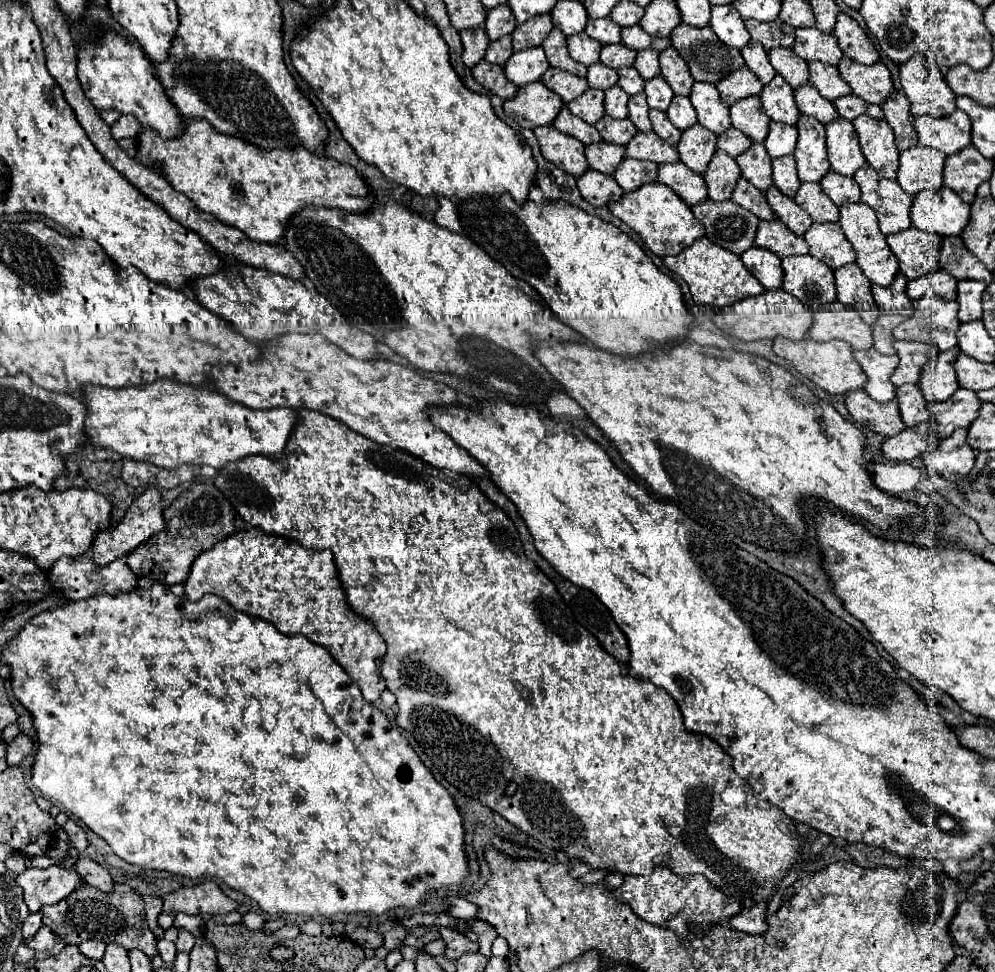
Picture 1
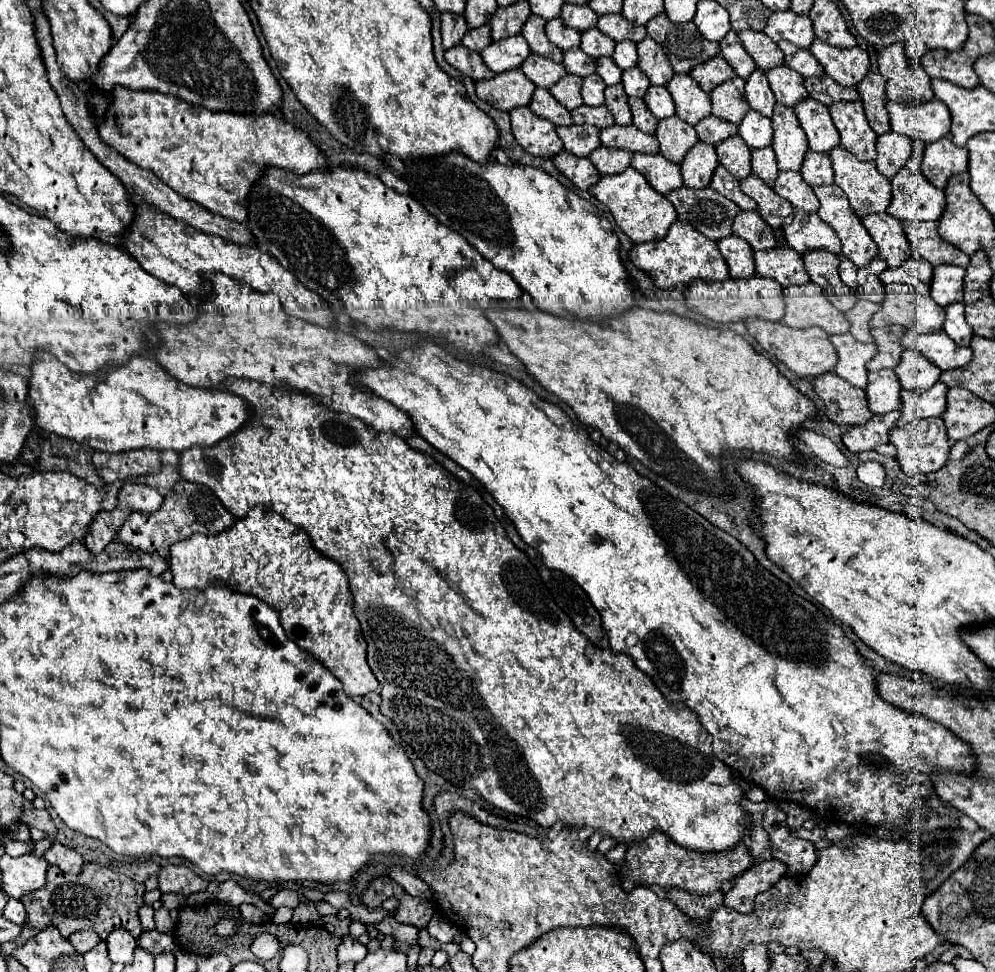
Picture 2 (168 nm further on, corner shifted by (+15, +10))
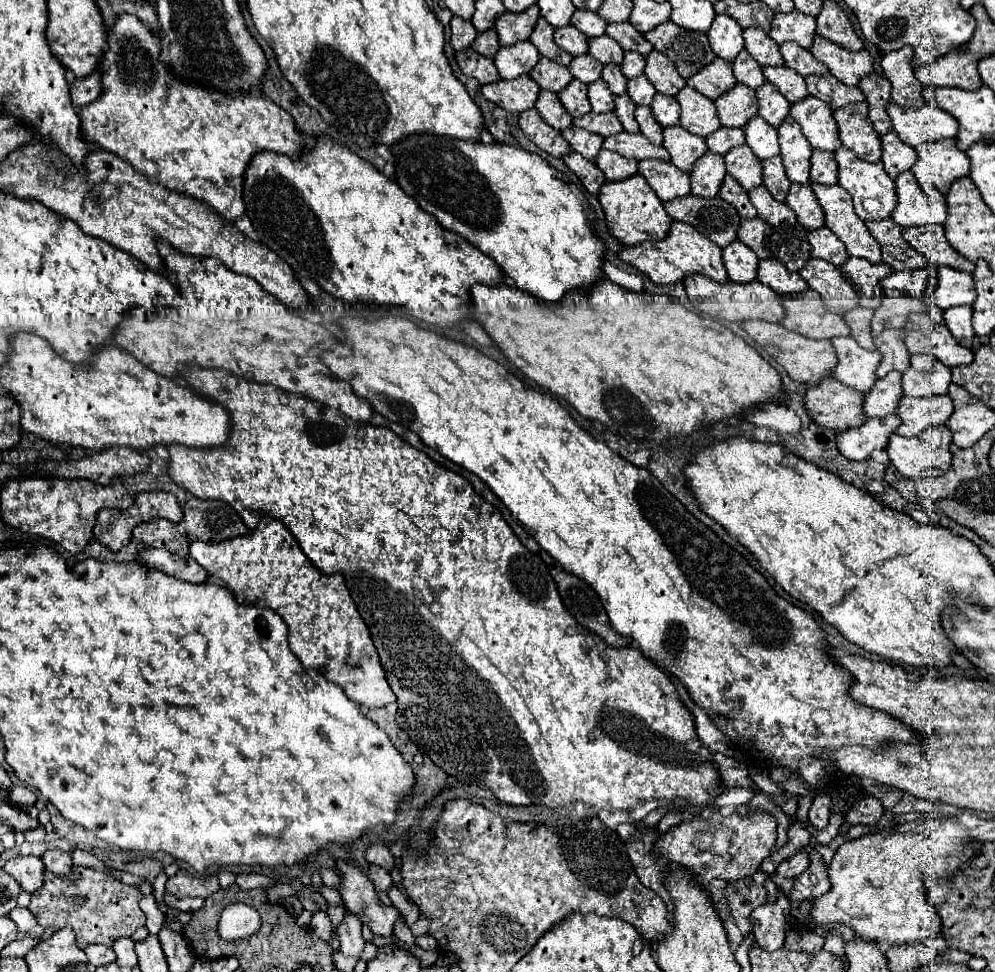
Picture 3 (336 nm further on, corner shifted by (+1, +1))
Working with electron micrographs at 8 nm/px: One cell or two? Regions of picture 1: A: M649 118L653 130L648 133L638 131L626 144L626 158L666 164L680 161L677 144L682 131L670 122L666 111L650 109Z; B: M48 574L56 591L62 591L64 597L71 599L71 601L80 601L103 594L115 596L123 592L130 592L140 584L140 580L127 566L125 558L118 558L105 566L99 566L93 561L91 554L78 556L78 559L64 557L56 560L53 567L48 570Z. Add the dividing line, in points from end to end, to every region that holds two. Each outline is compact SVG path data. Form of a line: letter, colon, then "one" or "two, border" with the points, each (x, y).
A: two, border (651, 131), (654, 131), (663, 140), (676, 147)
B: one

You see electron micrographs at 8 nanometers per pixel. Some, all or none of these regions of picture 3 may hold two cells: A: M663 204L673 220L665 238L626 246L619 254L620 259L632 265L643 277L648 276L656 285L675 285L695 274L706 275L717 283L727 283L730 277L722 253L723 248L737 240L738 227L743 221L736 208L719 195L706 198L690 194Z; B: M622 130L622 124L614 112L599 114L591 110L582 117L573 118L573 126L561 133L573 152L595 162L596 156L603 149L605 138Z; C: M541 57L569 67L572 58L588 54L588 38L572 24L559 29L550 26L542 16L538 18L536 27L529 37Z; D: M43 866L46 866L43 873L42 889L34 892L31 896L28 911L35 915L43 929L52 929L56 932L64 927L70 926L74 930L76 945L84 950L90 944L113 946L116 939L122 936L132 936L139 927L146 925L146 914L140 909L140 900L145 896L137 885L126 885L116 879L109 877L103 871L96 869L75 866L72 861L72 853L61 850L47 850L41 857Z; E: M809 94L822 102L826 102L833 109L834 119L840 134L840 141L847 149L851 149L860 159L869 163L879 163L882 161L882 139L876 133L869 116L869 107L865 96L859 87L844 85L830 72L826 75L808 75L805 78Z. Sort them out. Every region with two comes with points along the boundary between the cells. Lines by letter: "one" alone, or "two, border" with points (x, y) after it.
A: two, border (673, 220), (681, 220), (691, 224), (722, 248)
B: two, border (573, 126), (584, 128), (605, 137)
C: two, border (555, 29), (553, 40), (572, 57)
D: two, border (75, 866), (65, 874), (55, 874), (49, 870), (47, 871)
E: two, border (864, 100), (850, 102), (833, 111)

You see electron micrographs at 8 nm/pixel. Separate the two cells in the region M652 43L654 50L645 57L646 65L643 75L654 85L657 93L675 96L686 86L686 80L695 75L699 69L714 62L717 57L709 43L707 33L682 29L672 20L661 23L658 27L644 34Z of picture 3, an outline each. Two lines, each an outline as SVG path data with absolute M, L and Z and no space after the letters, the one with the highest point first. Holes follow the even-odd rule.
M672 20L644 34L654 49L669 57L684 80L699 69L714 62L717 57L709 43L707 33L682 29Z
M654 49L645 57L646 65L643 75L654 85L657 93L675 96L686 86L686 80L679 75L676 66L669 57Z

